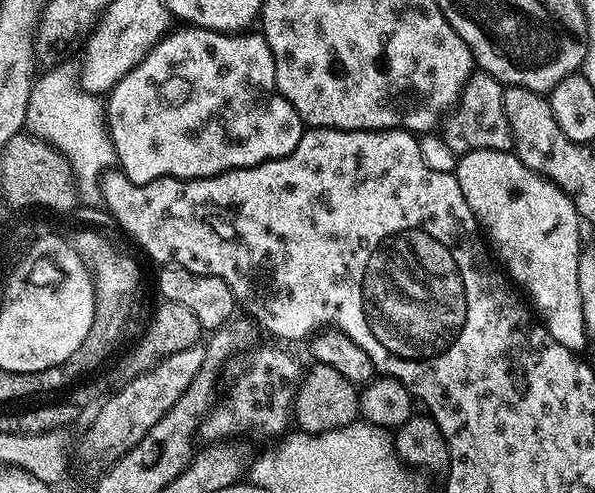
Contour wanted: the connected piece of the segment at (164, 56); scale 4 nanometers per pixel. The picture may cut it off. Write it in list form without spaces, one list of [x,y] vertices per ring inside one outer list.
[[[180,27],[182,29],[169,32],[148,52],[145,57],[130,70],[124,78],[113,87],[106,97],[106,120],[108,134],[114,143],[114,151],[118,162],[119,172],[125,173],[136,185],[156,181],[160,177],[178,177],[195,179],[198,177],[216,177],[227,169],[249,169],[251,165],[261,165],[264,161],[273,161],[279,157],[290,155],[294,147],[306,132],[306,126],[300,120],[298,111],[284,98],[276,86],[274,71],[274,55],[259,32],[244,31],[239,35],[216,33],[213,29],[197,29],[195,27]]]

